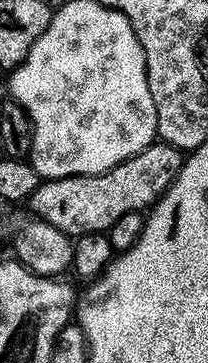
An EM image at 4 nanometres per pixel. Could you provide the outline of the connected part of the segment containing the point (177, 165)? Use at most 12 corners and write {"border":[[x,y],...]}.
{"border":[[155,140],[99,174],[42,181],[28,199],[71,236],[149,211],[183,151]]}

